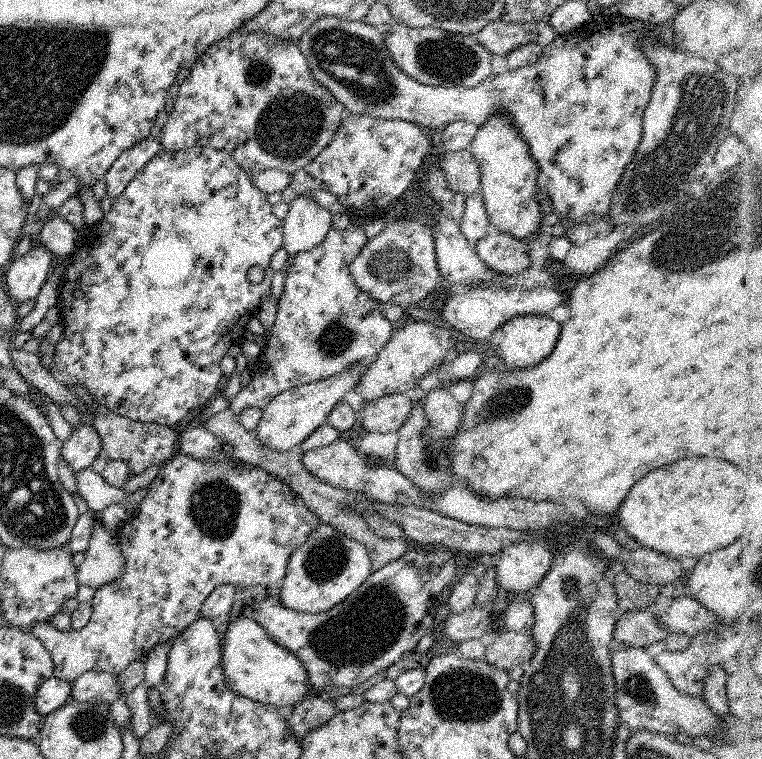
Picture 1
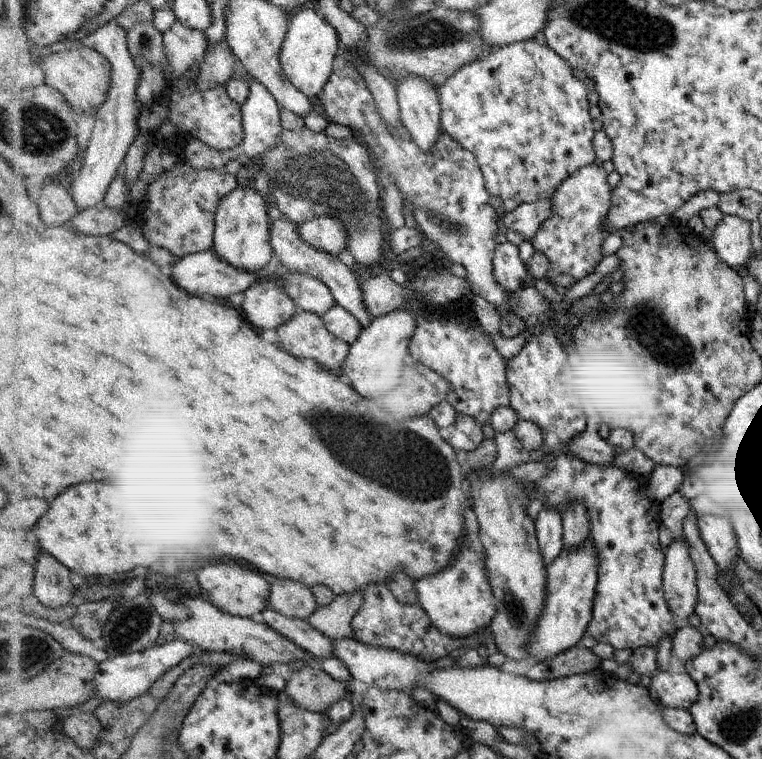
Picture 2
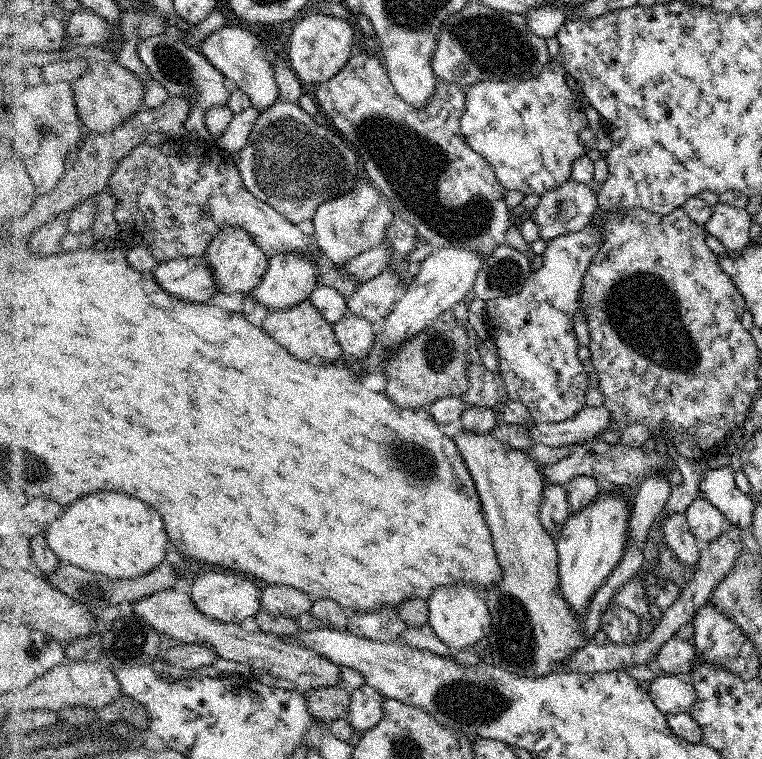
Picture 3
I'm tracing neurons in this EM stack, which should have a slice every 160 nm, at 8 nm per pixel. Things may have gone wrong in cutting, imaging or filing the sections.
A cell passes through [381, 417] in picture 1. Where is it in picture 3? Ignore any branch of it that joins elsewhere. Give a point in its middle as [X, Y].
[435, 366]

